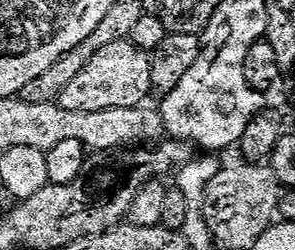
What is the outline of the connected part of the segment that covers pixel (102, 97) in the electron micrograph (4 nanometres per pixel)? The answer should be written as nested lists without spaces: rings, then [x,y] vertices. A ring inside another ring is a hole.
[[[121,41],[106,45],[106,49],[98,49],[86,65],[62,89],[58,100],[62,109],[77,111],[78,113],[98,113],[102,109],[130,109],[141,106],[147,95],[153,94],[152,82],[150,81],[150,65],[152,60],[149,52],[139,51],[132,41]]]

